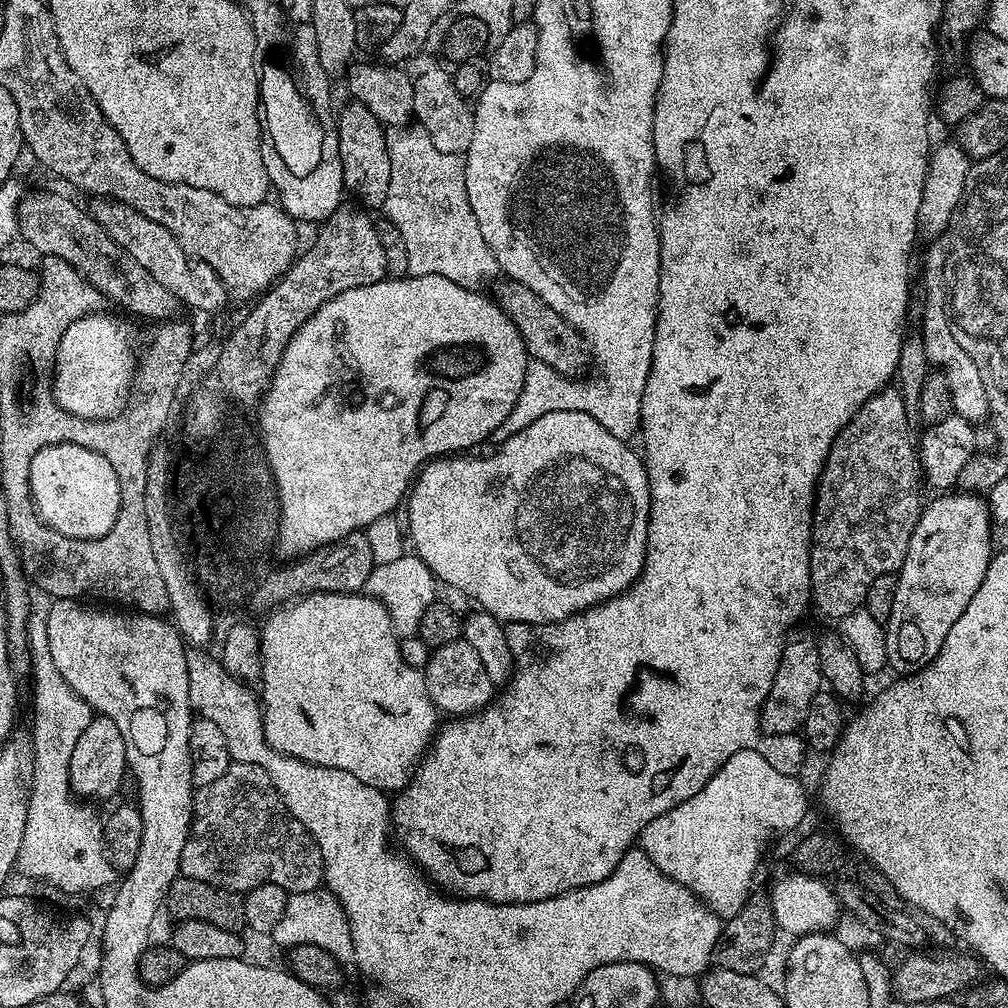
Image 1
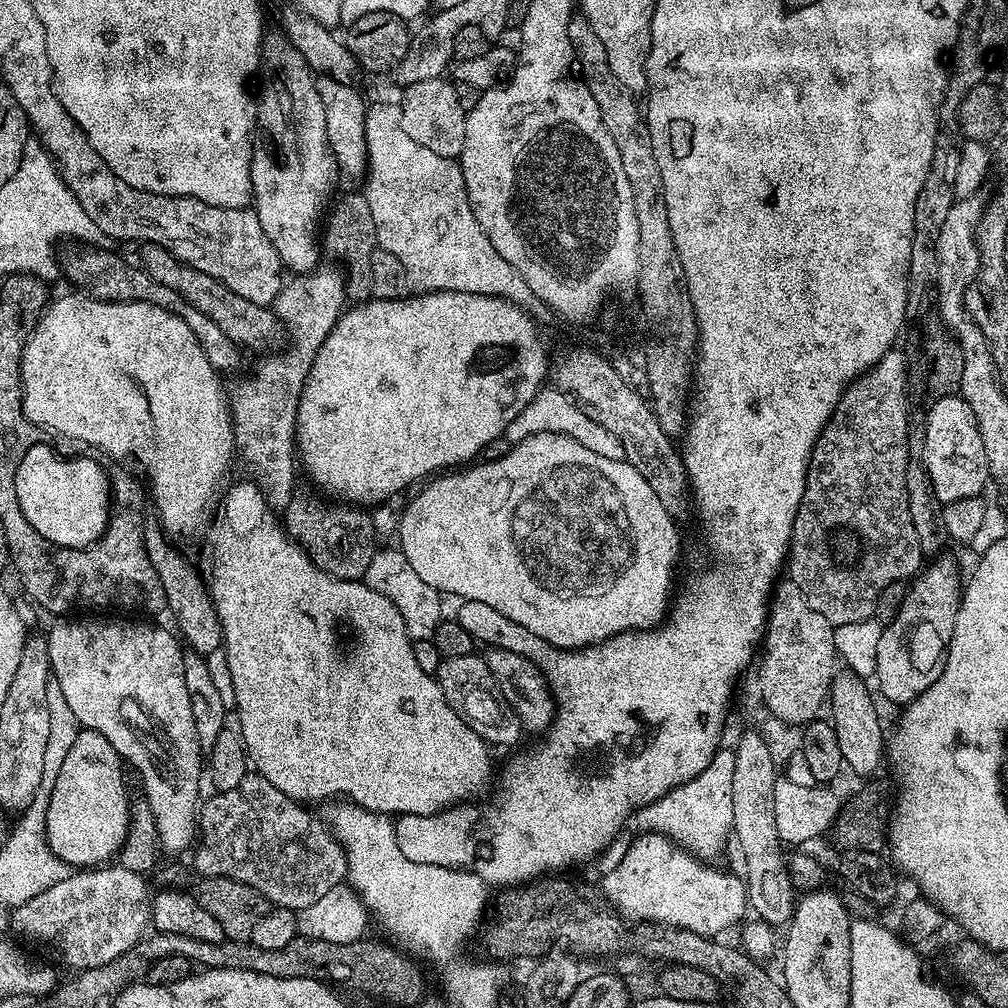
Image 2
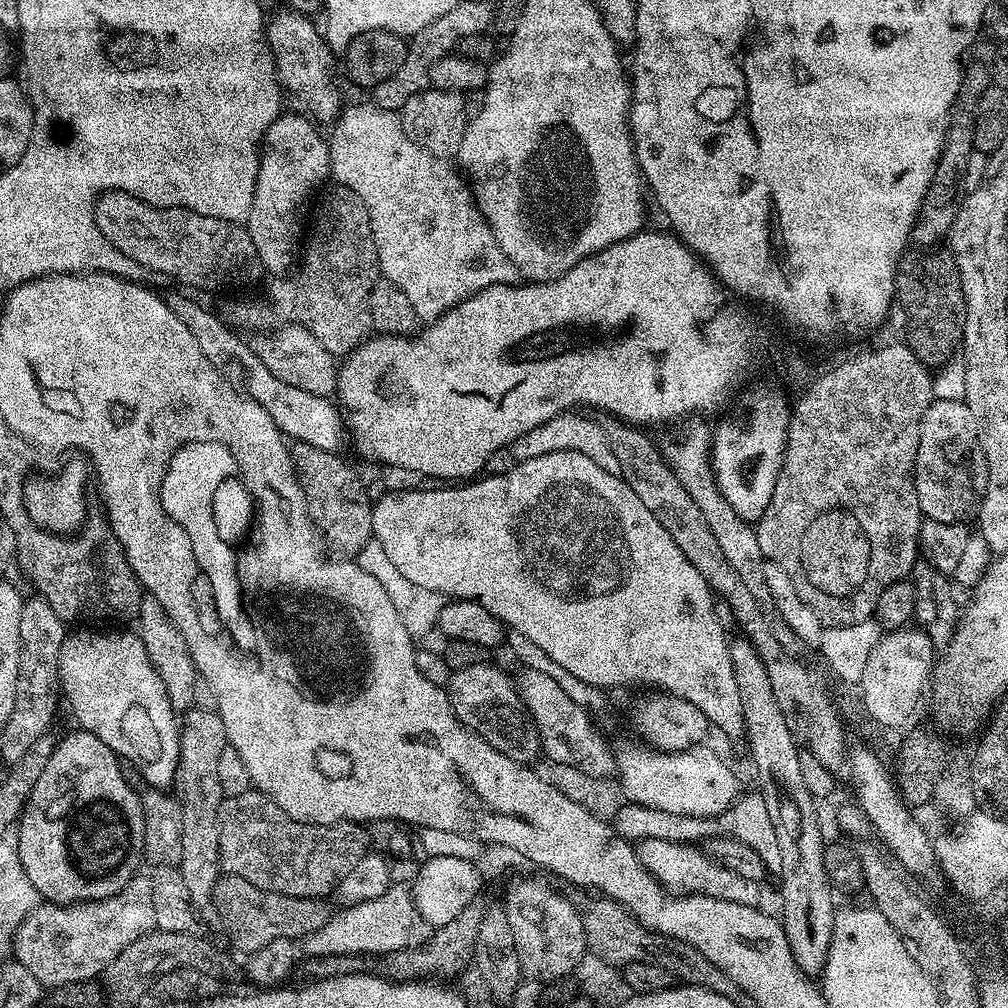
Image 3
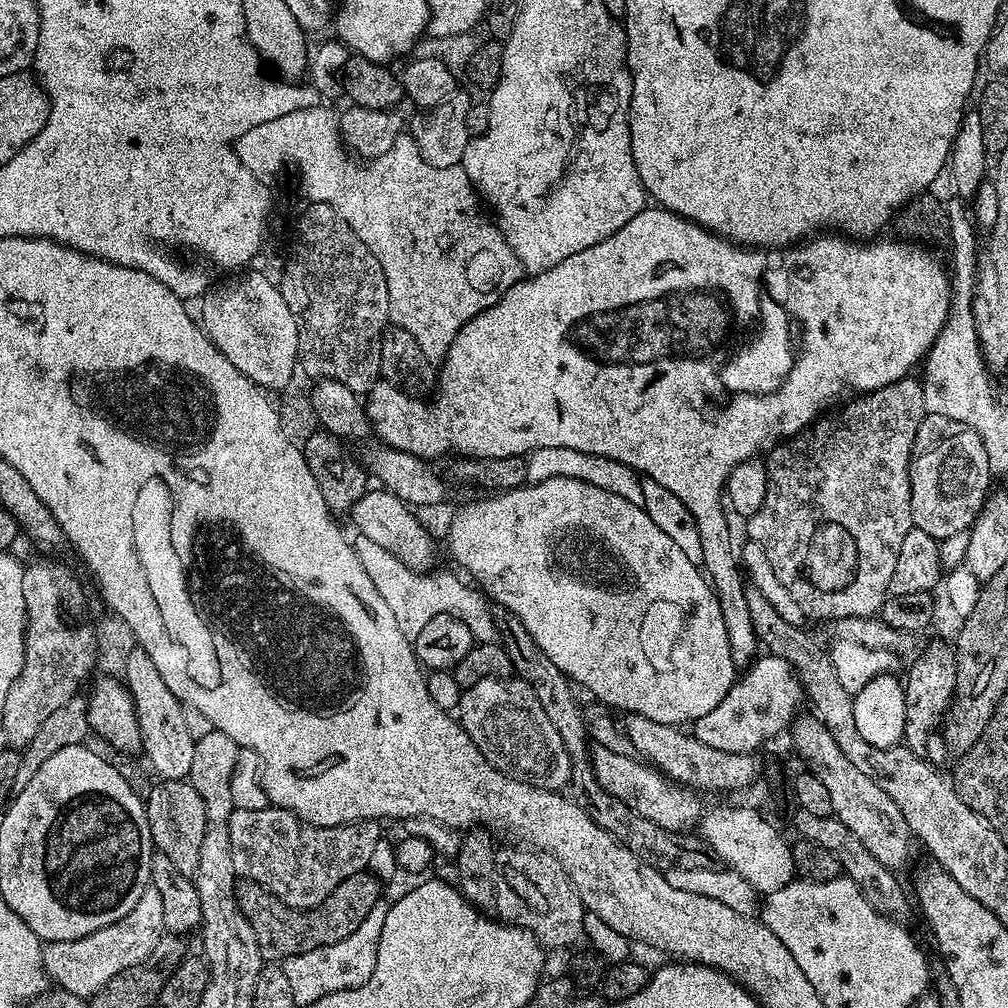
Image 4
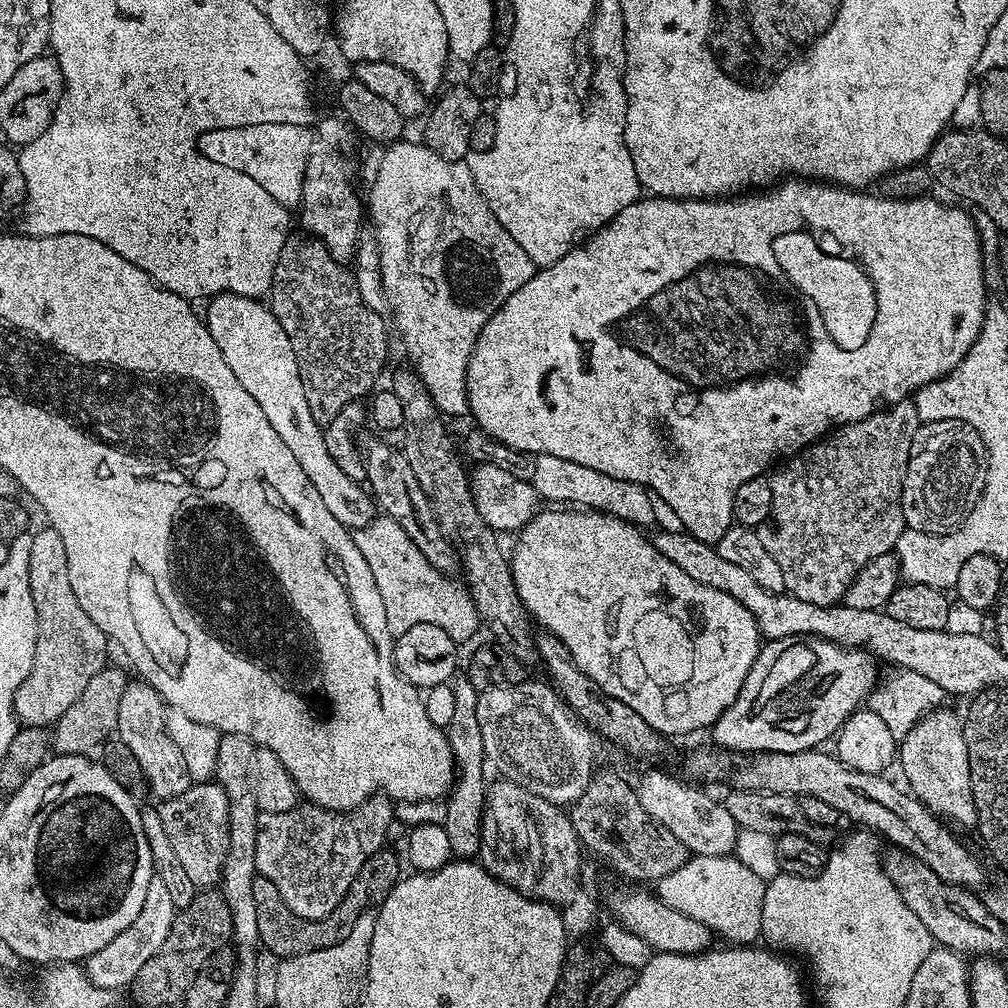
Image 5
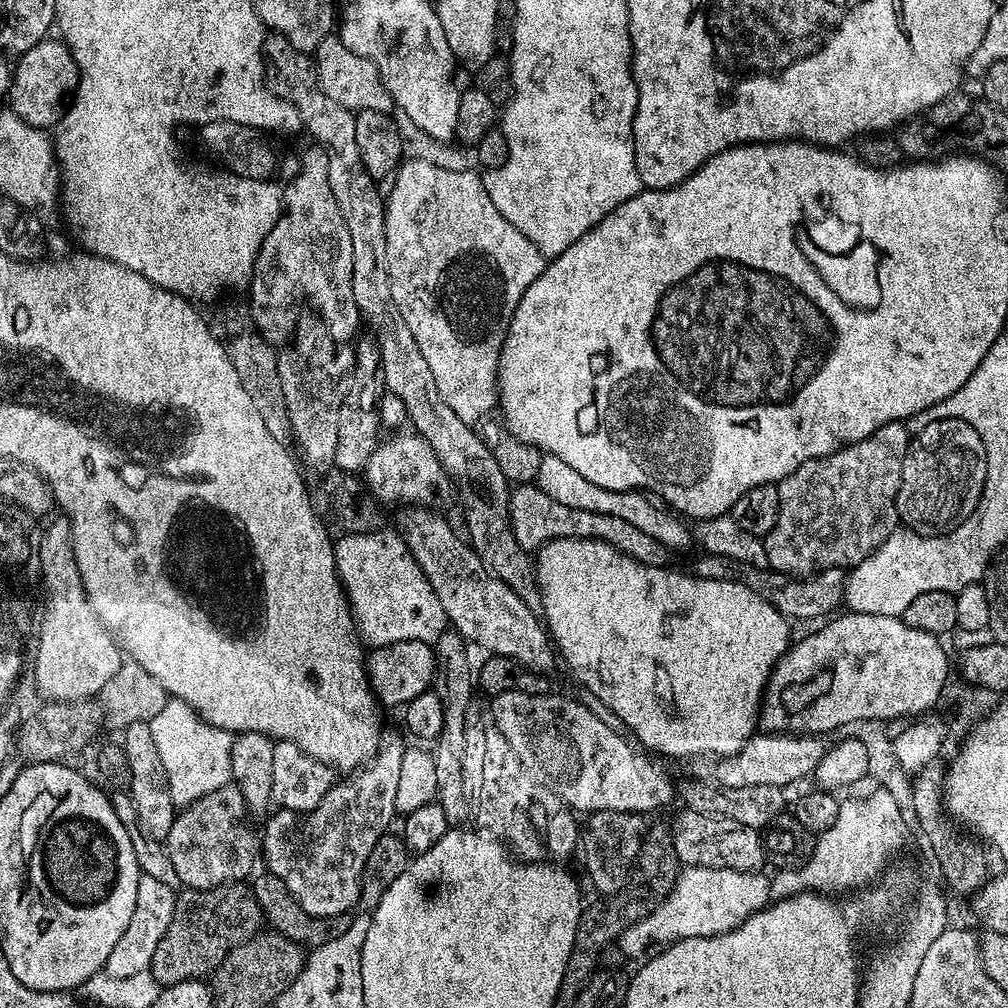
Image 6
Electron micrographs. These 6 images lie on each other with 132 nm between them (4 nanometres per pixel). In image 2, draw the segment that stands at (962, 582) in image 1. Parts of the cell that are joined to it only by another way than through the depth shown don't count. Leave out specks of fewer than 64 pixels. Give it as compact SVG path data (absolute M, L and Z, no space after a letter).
M945 558L935 559L932 564L923 569L907 585L908 593L906 598L902 598L902 610L885 627L882 634L882 642L878 642L878 666L874 677L875 683L880 683L880 688L884 691L884 696L888 700L893 700L899 706L907 706L912 701L917 700L921 694L942 674L946 666L948 657L948 647L954 634L954 622L960 609L960 597L962 595L962 580L956 577L956 564L952 560Z

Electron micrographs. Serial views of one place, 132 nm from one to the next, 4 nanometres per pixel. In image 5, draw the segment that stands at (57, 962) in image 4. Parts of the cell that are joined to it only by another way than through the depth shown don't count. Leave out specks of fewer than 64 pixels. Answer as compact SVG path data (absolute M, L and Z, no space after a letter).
M153 874L150 886L146 890L146 902L142 902L142 914L138 914L138 918L134 918L134 922L130 922L130 926L126 926L122 934L106 942L102 950L90 954L88 959L83 961L82 969L88 980L99 988L127 989L138 974L138 970L142 970L143 964L154 958L154 954L158 954L158 946L166 942L166 934L170 934L170 926L177 911L166 886L162 883L162 878Z

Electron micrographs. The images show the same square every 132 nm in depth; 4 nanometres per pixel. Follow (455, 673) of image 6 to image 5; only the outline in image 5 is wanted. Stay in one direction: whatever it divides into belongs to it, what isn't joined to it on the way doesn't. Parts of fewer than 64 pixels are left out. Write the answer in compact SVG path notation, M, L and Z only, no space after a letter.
M464 676L457 677L452 685L454 688L454 717L446 730L446 735L456 762L457 773L445 801L447 810L443 826L453 855L458 858L470 858L480 851L481 818L484 816L484 802L487 796L486 783L484 784L486 757L482 746L482 730L479 729L477 716L479 691Z

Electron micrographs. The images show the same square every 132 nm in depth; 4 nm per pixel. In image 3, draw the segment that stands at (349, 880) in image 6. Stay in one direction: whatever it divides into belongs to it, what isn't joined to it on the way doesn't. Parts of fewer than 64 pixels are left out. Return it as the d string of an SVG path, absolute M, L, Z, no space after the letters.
M249 790L237 796L225 796L218 810L220 867L227 875L246 878L267 892L298 898L324 898L332 894L342 878L369 851L368 832L363 823L344 820L340 824L299 824L283 812L269 796Z

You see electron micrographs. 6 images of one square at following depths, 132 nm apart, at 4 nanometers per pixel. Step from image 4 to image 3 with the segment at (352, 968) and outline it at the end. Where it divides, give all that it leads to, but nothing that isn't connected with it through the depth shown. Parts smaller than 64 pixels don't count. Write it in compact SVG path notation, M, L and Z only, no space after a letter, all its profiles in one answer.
M393 883L384 894L357 905L341 907L322 930L303 937L302 952L308 958L326 956L376 956L382 958L391 952L397 952L413 943L412 931L418 925L416 903L407 887Z

